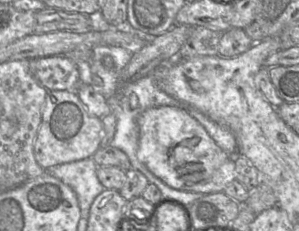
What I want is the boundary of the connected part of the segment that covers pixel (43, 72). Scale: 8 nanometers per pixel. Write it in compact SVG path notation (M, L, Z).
M66 55L33 58L29 61L30 73L48 91L76 90L80 84L77 65Z

